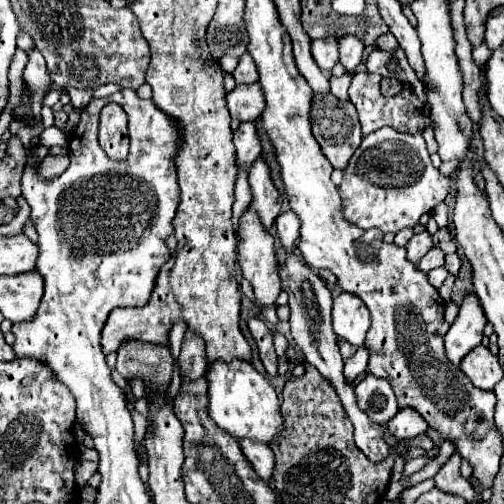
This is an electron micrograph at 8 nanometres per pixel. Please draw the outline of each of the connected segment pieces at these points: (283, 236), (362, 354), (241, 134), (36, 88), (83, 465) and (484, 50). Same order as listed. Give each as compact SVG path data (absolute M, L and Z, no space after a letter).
M292 210L282 212L276 218L276 228L278 228L278 238L282 242L282 248L286 250L286 254L290 254L290 250L294 248L294 242L298 238L298 217Z
M358 348L356 350L356 354L352 356L352 358L348 358L344 364L344 374L346 374L346 380L348 382L352 382L358 374L362 374L362 372L366 372L366 368L368 368L368 358L370 358L370 350L368 348Z
M242 122L234 132L234 148L236 148L236 168L252 168L256 158L260 156L260 138L254 122Z
M32 50L28 54L28 64L24 68L24 82L26 82L26 90L30 92L30 106L32 106L32 114L36 116L36 120L40 118L40 110L42 110L42 100L44 96L52 90L52 78L46 70L46 62L42 58L42 54L38 50Z
M80 462L78 468L76 468L76 484L78 484L80 488L84 488L84 486L88 484L90 476L92 476L96 470L98 470L98 464L94 464L94 462Z
M482 44L480 48L474 48L474 50L472 50L472 58L474 58L476 66L480 66L480 68L486 64L486 60L490 58L490 54L492 54L492 50L490 50L486 44Z

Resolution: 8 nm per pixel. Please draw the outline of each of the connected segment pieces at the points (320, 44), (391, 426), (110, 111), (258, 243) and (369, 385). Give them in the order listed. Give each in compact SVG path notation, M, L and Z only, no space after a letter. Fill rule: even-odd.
M338 38L312 40L312 56L324 72L330 72L338 62Z
M402 408L390 422L388 422L388 430L390 434L394 434L396 438L414 438L424 434L428 428L428 424L424 422L424 418L414 410L414 408Z
M108 102L102 108L98 138L100 138L100 146L104 148L104 152L110 158L114 158L114 160L126 158L128 146L130 146L128 118L126 118L126 112L122 110L122 106L118 106L116 102Z
M246 210L242 220L240 220L240 244L238 244L240 252L238 252L238 262L242 266L242 274L244 278L252 284L254 288L254 298L256 298L256 306L258 308L268 308L268 306L276 306L278 294L282 290L282 282L280 276L276 272L276 254L274 254L274 238L262 230L262 226L258 226L258 218L254 218L254 210Z
M366 374L366 378L356 386L358 406L374 420L386 422L398 412L398 402L394 390L386 378Z

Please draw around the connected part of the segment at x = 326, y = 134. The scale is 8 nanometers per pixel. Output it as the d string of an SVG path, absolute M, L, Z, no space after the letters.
M314 94L312 100L312 132L314 138L318 140L322 152L326 154L326 158L330 160L330 164L336 170L344 170L348 166L350 156L354 154L354 150L360 146L362 134L360 134L360 122L358 122L358 112L354 108L354 104L350 102L342 102L336 96L328 94Z

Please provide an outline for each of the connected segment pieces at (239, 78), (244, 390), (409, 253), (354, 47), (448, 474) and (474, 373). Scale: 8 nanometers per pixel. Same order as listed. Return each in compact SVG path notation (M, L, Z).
M244 54L244 56L240 58L238 68L233 71L232 76L238 85L258 82L258 72L256 72L254 60L252 60L248 54Z
M242 360L214 362L208 370L208 410L210 418L236 440L248 438L270 446L284 430L284 418L280 414L280 400L270 382L254 370L252 364Z
M424 230L422 234L416 234L416 236L412 236L412 238L408 240L408 244L406 244L406 258L408 258L412 264L418 264L420 258L422 258L432 246L434 246L434 244L432 244L432 236Z
M340 38L340 62L348 74L354 74L354 68L362 62L364 46L358 38Z
M454 454L454 456L442 466L442 470L434 476L434 482L436 482L436 488L440 488L440 490L444 490L444 492L448 492L448 494L460 496L460 498L464 498L466 502L474 502L476 492L474 492L472 484L470 484L466 478L462 478L462 474L460 474L460 460L462 460L462 458L460 458L458 454Z
M482 344L462 358L460 368L462 372L468 374L472 384L482 390L492 390L502 378L502 368L498 358Z

